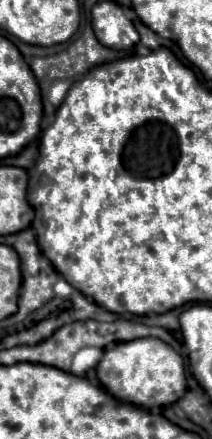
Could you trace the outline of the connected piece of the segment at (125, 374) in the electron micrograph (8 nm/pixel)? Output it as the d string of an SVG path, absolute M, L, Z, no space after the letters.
M142 337L136 341L122 341L120 345L110 345L104 349L104 355L98 363L98 379L102 385L120 401L140 405L140 407L166 407L178 401L186 391L186 375L184 375L184 359L162 339L158 337Z

